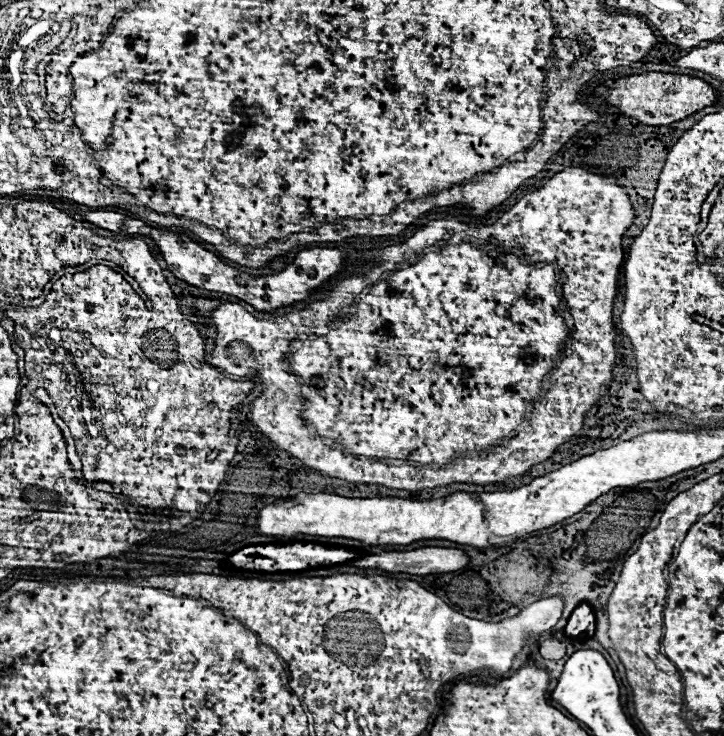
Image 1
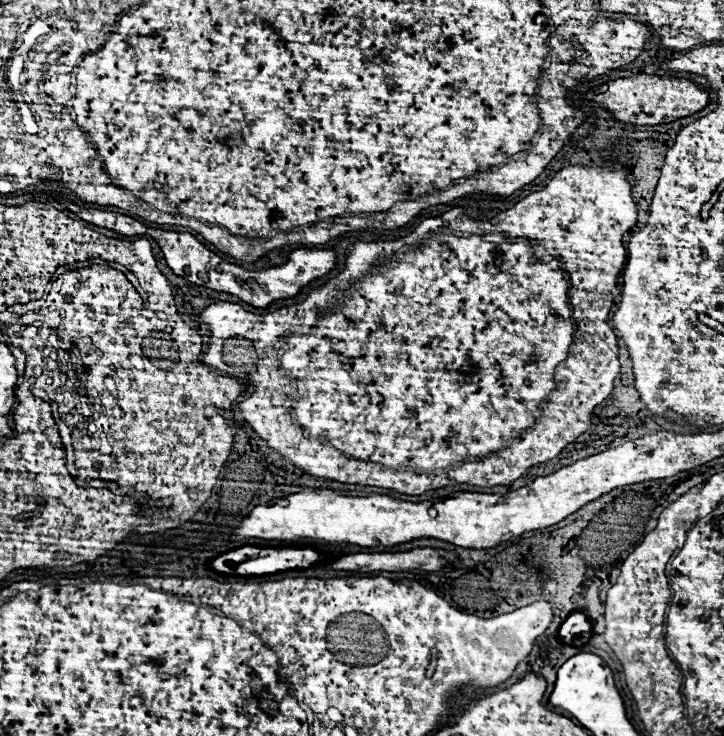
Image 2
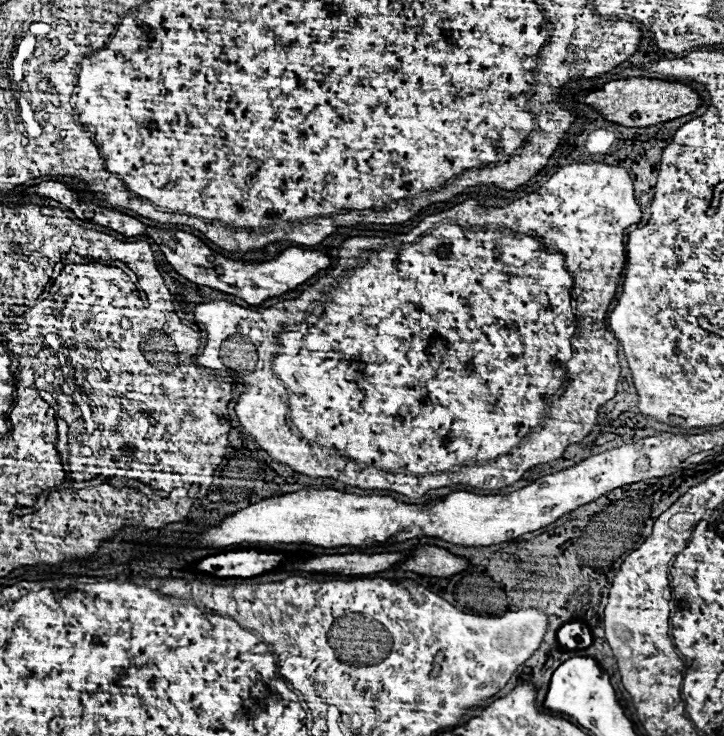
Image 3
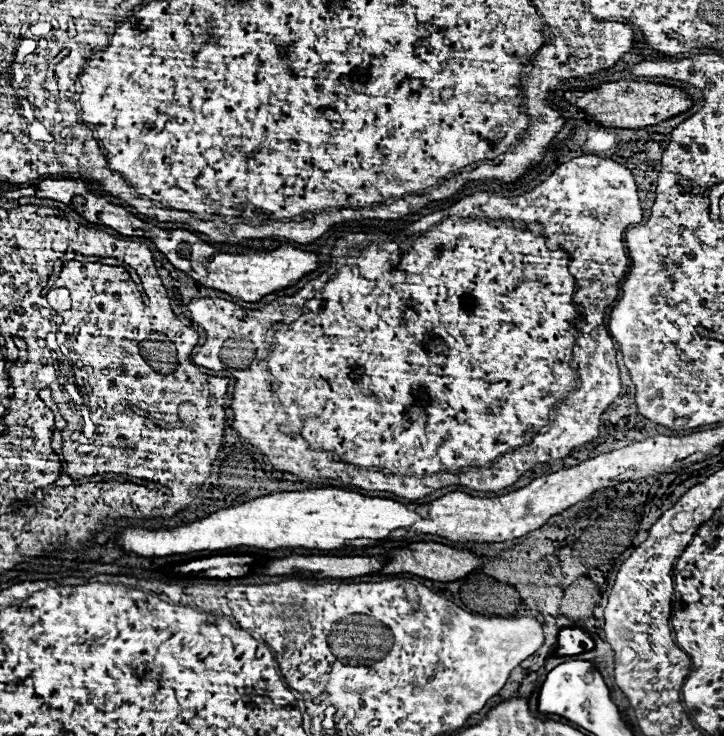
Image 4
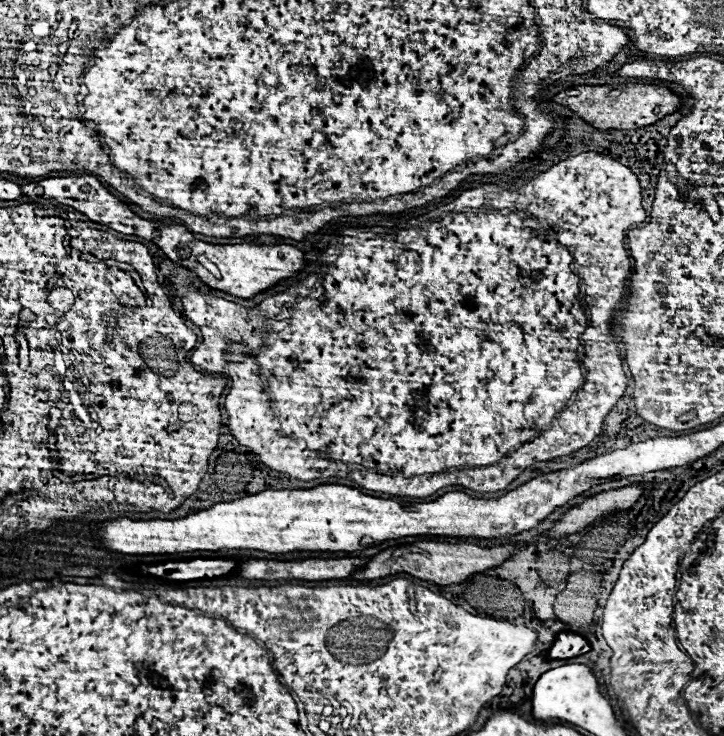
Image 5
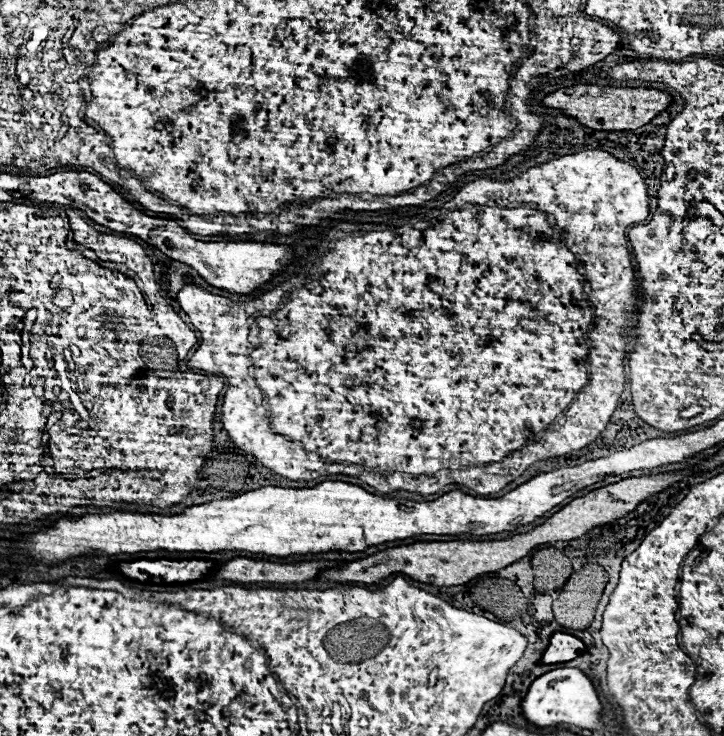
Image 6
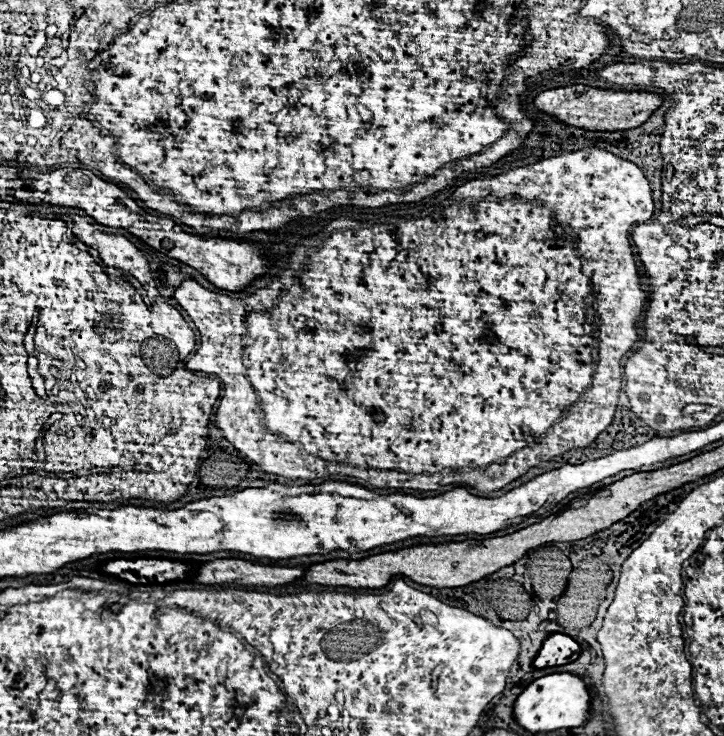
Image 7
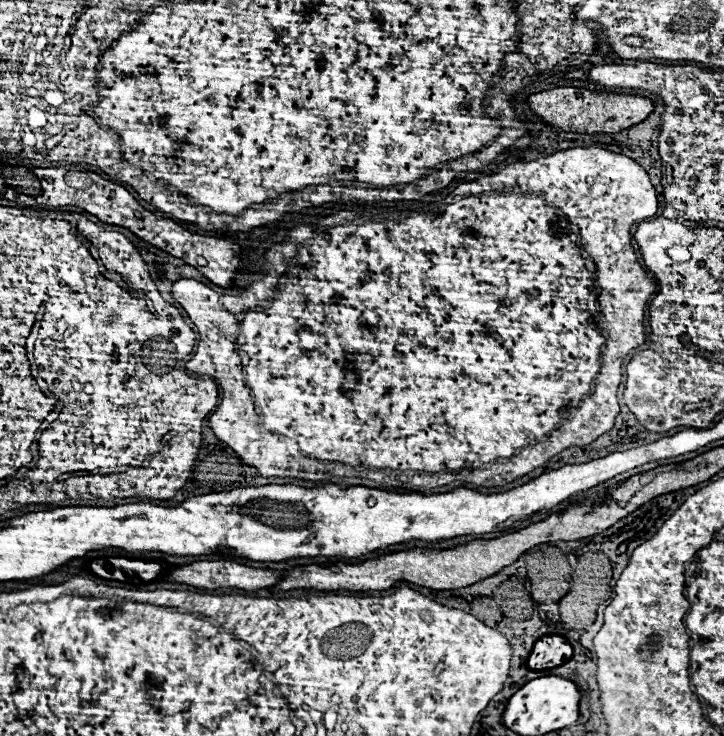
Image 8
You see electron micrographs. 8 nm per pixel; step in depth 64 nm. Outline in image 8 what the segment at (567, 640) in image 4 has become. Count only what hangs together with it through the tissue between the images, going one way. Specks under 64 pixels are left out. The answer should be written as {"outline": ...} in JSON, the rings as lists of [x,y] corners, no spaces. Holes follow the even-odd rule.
{"outline":[[[542,636],[526,658],[530,670],[548,670],[564,664],[572,656],[572,646],[562,636]]]}

